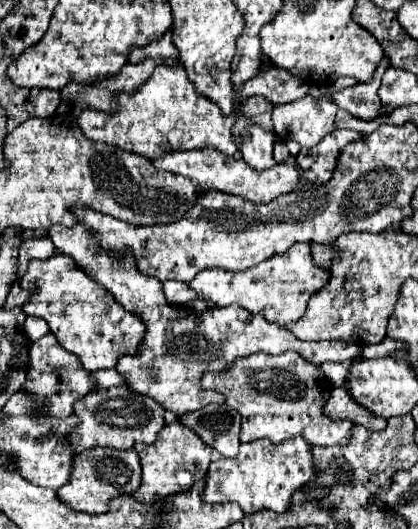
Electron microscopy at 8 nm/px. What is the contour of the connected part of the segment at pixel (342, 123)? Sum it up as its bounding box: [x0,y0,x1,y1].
[336,111,378,135]

